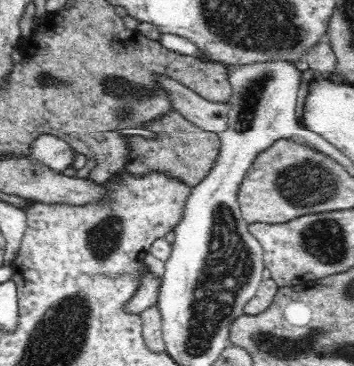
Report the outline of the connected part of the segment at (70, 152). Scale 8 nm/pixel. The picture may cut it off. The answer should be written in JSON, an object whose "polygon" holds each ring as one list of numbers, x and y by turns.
{"polygon":[[40,135,30,145,29,157,56,173,70,173,77,153,67,142,54,135]]}

